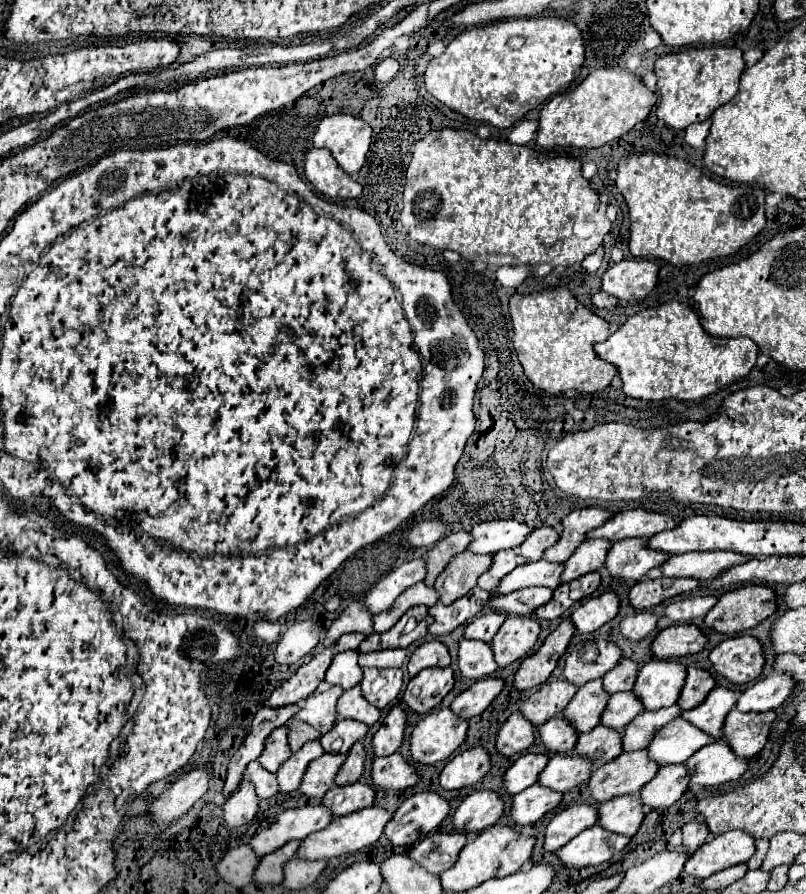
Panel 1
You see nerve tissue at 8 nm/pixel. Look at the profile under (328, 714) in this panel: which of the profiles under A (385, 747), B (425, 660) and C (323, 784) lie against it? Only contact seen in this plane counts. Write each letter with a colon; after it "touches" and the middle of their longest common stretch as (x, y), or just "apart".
A: apart
B: apart
C: apart

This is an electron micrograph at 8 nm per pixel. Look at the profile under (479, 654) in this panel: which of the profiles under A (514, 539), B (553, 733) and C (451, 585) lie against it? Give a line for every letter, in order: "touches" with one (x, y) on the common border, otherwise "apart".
A: apart
B: apart
C: apart

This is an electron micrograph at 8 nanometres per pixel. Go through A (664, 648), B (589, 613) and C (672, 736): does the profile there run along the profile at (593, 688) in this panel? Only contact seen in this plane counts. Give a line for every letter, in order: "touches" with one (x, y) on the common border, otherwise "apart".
A: apart
B: apart
C: apart

